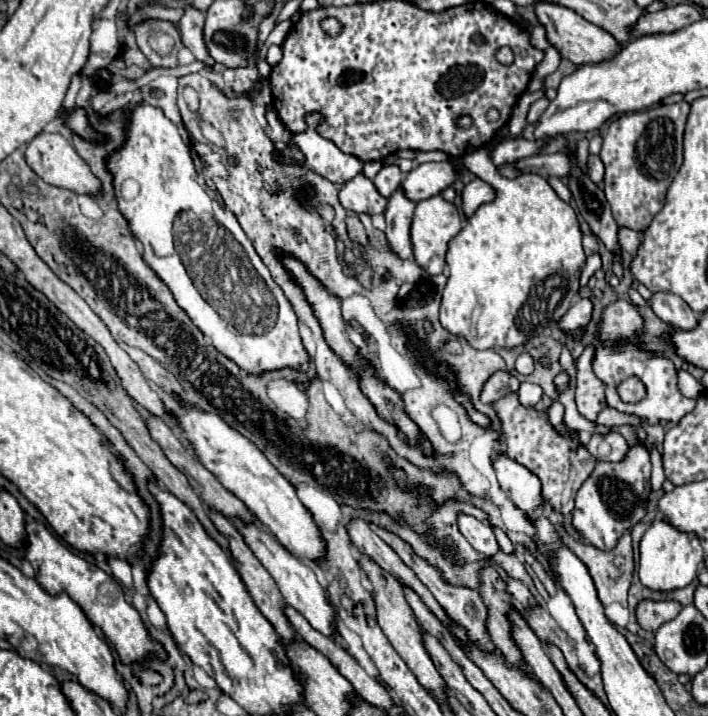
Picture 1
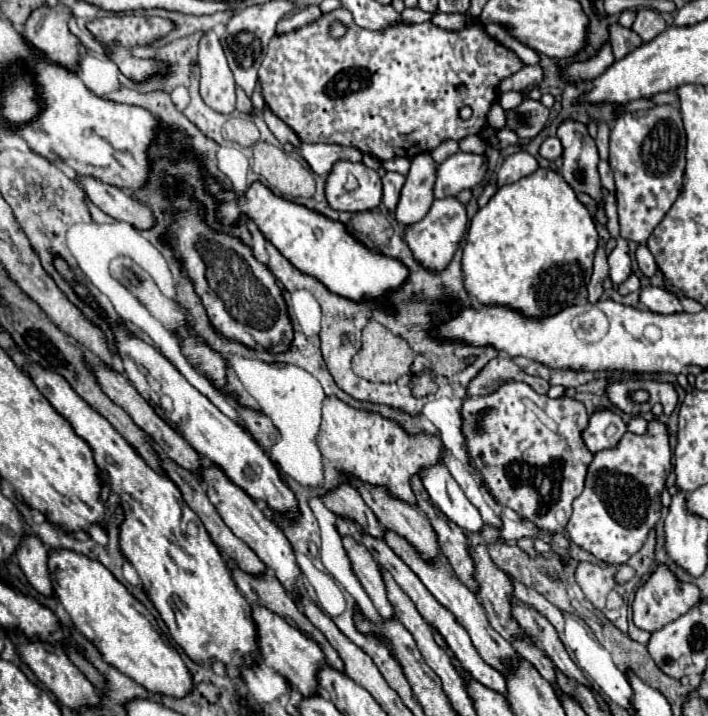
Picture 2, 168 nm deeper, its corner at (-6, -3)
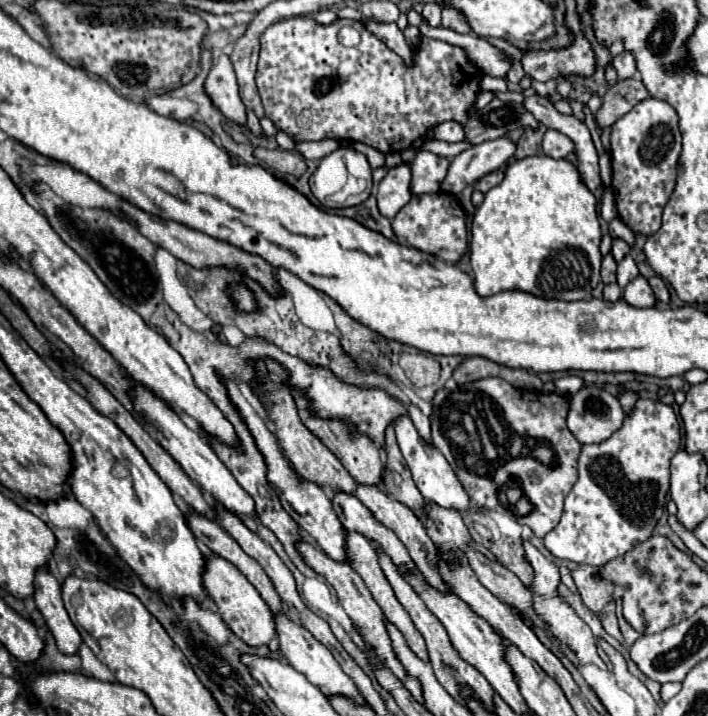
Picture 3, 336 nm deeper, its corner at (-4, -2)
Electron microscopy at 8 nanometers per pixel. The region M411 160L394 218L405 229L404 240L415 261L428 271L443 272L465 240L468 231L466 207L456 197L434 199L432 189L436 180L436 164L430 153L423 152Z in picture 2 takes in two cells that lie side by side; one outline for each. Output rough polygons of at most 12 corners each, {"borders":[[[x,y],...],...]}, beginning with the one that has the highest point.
{"borders":[[[414,156],[394,210],[403,228],[423,219],[434,199],[435,161]],[[456,197],[433,199],[404,228],[415,261],[443,272],[465,240],[468,219]]]}

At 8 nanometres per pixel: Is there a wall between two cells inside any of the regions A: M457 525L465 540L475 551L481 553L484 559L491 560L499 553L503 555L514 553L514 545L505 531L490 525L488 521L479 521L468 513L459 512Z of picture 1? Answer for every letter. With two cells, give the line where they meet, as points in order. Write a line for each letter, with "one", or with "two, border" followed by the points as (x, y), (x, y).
A: two, border (490, 525), (496, 539), (500, 552)

